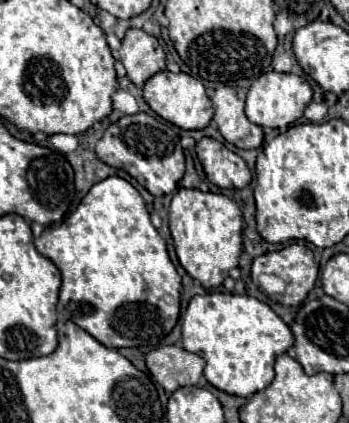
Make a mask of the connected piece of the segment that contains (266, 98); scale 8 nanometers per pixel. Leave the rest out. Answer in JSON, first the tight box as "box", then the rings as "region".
{"box":[245,72,313,132],"region":[[[265,72],[251,84],[251,88],[247,92],[245,114],[253,124],[257,124],[261,128],[277,128],[283,132],[295,120],[299,120],[303,116],[303,110],[311,102],[311,96],[313,96],[313,90],[301,76]]]}

